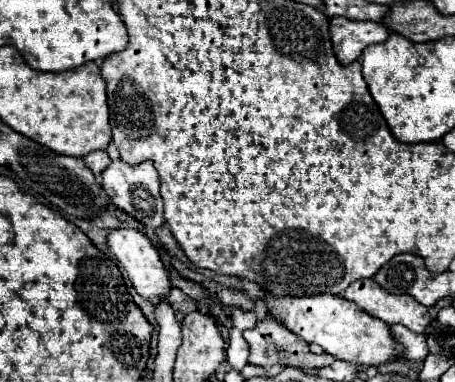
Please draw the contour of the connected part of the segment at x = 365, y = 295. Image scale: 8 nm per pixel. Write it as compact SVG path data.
M374 278L352 282L352 286L348 286L342 296L356 302L362 310L380 318L388 326L402 324L412 332L424 332L424 328L432 320L426 306L420 306L420 302L408 296L388 294L384 288L376 286Z

